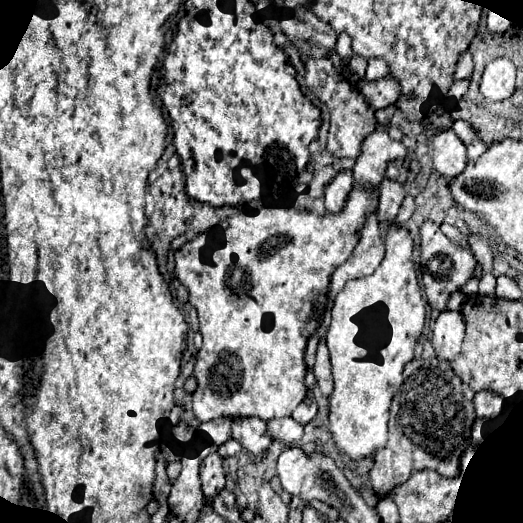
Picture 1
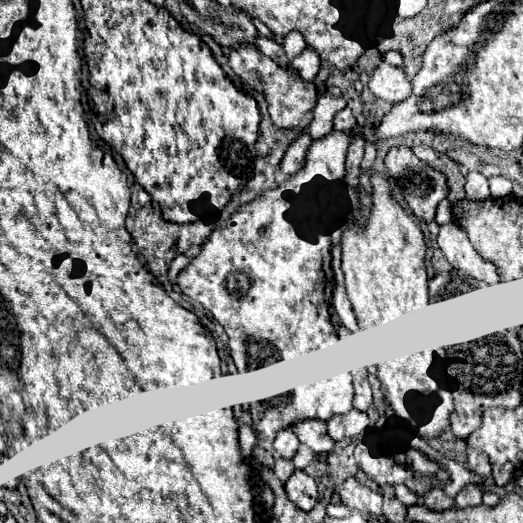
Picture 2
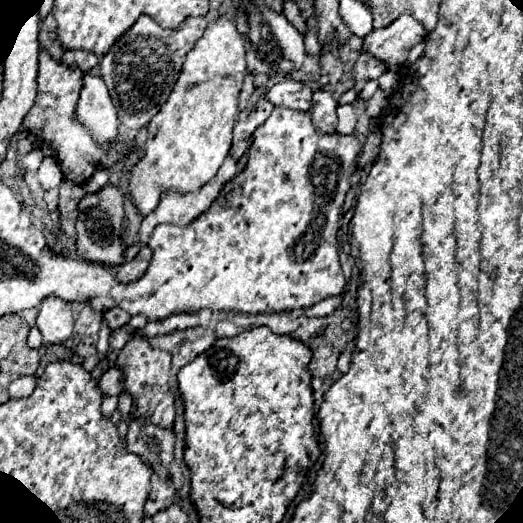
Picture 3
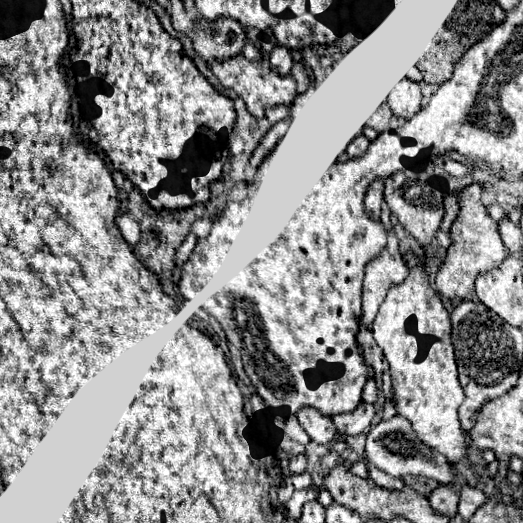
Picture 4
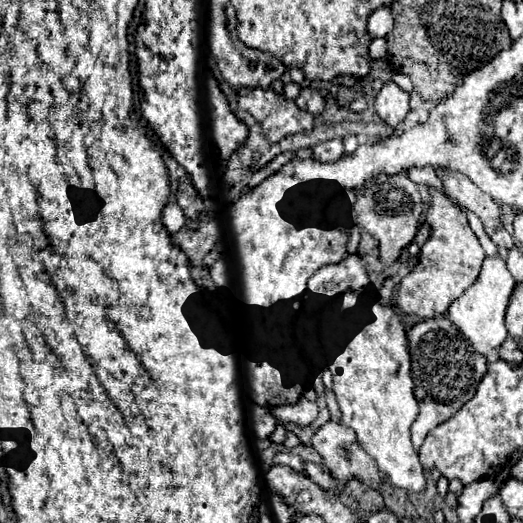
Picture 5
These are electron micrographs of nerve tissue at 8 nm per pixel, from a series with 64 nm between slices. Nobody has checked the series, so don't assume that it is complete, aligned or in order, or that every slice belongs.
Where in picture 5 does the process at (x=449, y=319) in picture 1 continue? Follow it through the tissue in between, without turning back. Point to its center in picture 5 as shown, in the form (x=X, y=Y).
(x=480, y=315)

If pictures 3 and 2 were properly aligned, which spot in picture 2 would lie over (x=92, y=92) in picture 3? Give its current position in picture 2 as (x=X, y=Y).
(x=492, y=275)

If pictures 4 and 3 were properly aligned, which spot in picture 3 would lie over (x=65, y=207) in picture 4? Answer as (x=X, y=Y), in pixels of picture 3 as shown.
(x=378, y=402)

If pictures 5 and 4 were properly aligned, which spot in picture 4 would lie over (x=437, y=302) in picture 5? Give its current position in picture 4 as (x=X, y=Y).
(x=466, y=285)

